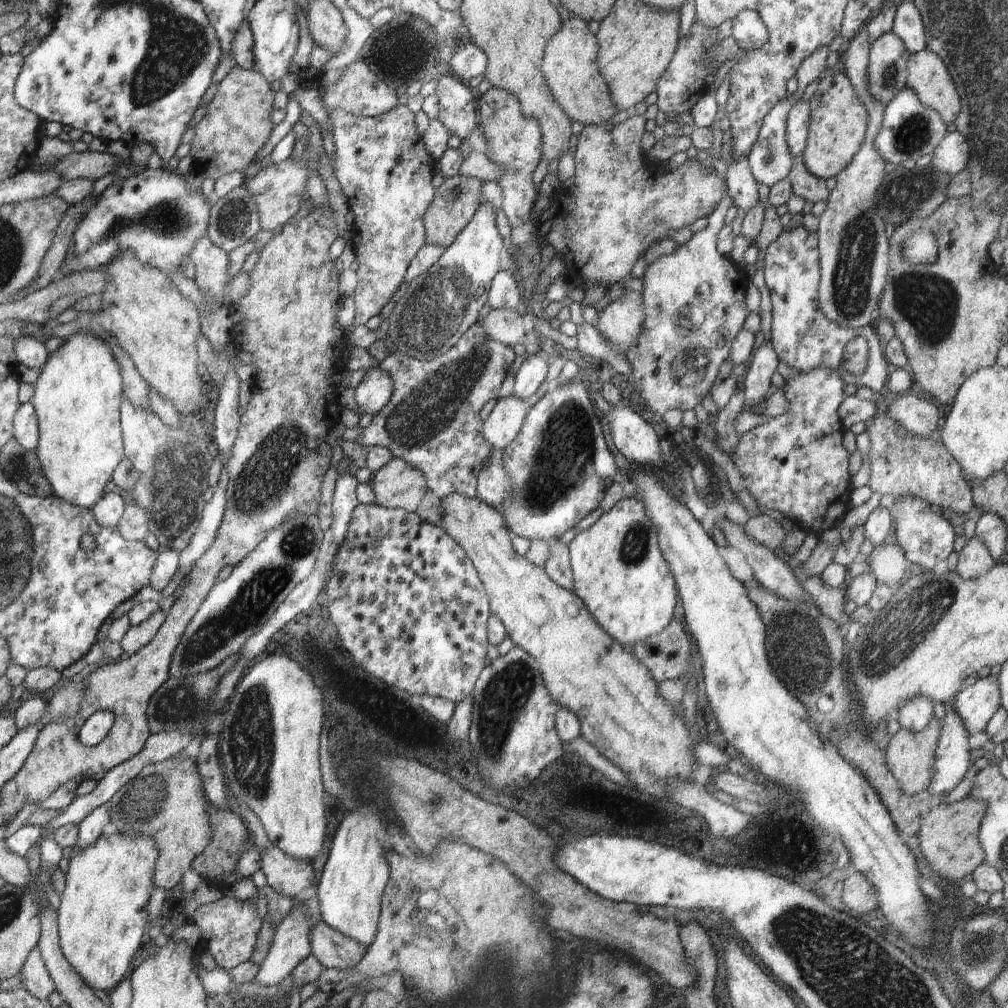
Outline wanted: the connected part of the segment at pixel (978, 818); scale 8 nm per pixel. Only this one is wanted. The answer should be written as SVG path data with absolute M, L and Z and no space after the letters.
M970 796L961 802L932 806L919 829L920 857L929 863L929 870L936 870L947 880L959 884L965 876L985 862L985 853L978 841L979 827L985 816L986 802L973 800Z

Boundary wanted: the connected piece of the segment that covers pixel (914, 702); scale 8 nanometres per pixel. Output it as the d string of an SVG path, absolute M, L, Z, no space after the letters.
M916 696L899 709L898 716L901 728L912 733L922 733L928 729L935 716L934 706L928 698Z

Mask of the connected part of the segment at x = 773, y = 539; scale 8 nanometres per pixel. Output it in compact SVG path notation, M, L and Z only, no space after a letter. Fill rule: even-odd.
M767 515L750 518L742 528L753 542L770 551L781 547L786 536L781 524Z

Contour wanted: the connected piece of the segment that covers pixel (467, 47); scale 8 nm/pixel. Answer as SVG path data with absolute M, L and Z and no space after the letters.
M472 42L461 45L454 53L448 55L447 59L452 70L464 82L482 76L487 70L486 54Z

